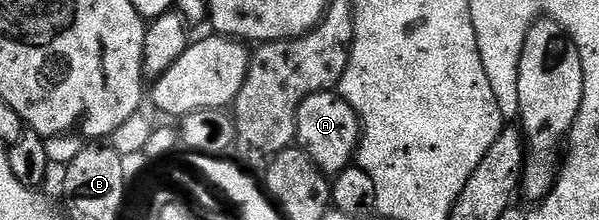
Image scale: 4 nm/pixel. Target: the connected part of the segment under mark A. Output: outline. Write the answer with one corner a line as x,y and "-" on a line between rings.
321,91
307,97
303,105
299,105
297,139
301,150
309,154
311,161
315,161
315,165
325,176
336,177
354,162
357,144
361,141
361,120
355,109
351,109
351,105
347,105
340,94

